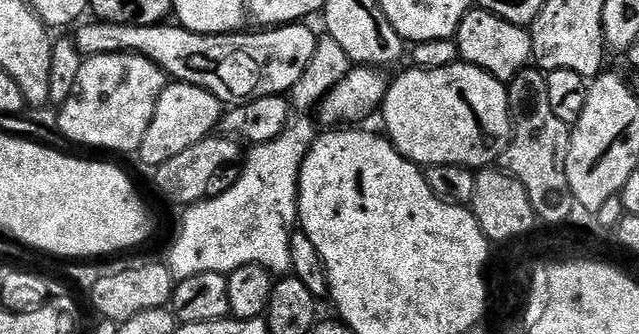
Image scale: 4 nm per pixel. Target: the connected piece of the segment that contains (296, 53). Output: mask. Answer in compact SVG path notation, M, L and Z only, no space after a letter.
M84 21L75 28L74 38L78 53L85 57L93 55L113 55L128 52L130 55L141 55L154 65L164 70L169 80L178 83L198 85L198 89L206 89L214 93L225 105L237 105L252 102L258 98L287 96L294 85L298 85L298 77L306 73L306 65L310 65L310 57L314 57L314 49L318 38L307 26L307 22L286 23L271 29L255 29L249 35L233 33L230 35L203 35L187 31L172 21L155 23L154 25L118 25L99 21Z

